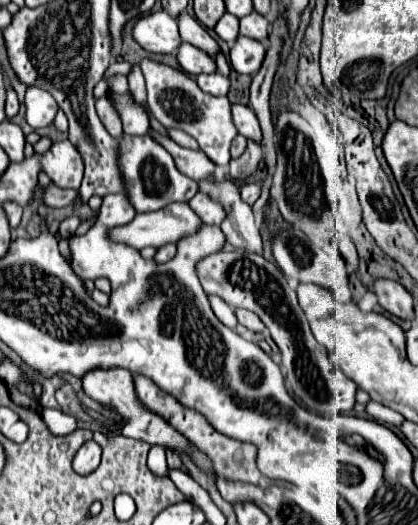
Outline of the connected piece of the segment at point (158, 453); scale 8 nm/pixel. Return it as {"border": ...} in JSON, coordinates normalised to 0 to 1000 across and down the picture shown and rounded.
{"border":[[[361,850],[352,888],[356,888],[356,895],[361,895],[371,907],[400,907],[400,903],[404,903],[404,891],[400,891],[400,876],[395,876],[395,853],[385,853],[385,850]]]}

